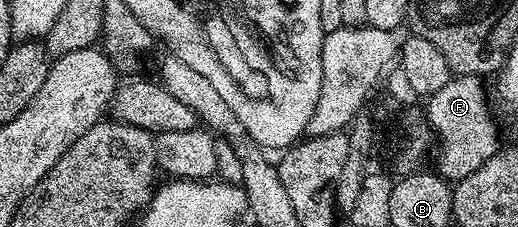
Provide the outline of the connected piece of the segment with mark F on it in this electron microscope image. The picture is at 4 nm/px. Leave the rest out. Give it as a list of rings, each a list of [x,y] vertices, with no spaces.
[[[478,74],[452,76],[445,88],[433,92],[426,99],[425,117],[437,139],[437,154],[439,150],[437,173],[452,184],[477,172],[477,168],[481,168],[481,164],[485,164],[500,145],[499,130],[487,115],[489,94],[483,91],[483,82]]]

